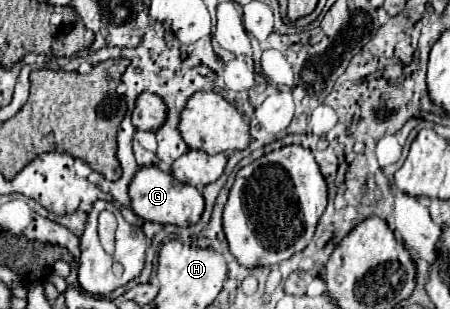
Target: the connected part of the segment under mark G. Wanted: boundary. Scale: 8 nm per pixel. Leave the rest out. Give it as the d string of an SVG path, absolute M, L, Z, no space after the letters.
M150 164L142 166L134 180L130 182L130 200L132 200L132 210L150 222L160 222L160 224L176 224L176 226L190 226L196 224L204 212L204 196L200 190L196 190L190 184L180 184L174 180L170 172L164 172L160 166Z

